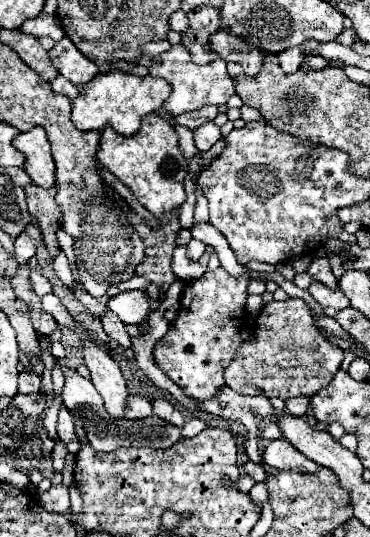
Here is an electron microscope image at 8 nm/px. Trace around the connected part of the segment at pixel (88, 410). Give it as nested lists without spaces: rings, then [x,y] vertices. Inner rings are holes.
[[[66,369],[64,371],[66,383],[64,383],[64,407],[72,413],[72,417],[76,419],[76,423],[86,431],[86,439],[88,443],[98,451],[98,453],[108,453],[108,451],[116,451],[116,447],[152,447],[152,449],[168,449],[174,443],[180,441],[180,429],[172,427],[170,423],[164,423],[164,419],[150,415],[144,419],[120,419],[120,423],[116,423],[116,419],[112,419],[112,415],[108,415],[108,411],[104,411],[104,403],[100,399],[100,393],[94,389],[92,381],[80,377],[76,371]]]

